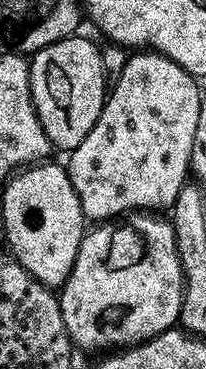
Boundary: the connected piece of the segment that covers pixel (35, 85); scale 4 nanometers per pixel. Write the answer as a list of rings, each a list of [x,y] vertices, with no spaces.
[[[71,35],[39,49],[30,61],[30,90],[40,127],[55,150],[69,151],[84,143],[84,135],[96,127],[100,111],[106,105],[108,78],[102,62],[102,50],[86,37]]]

